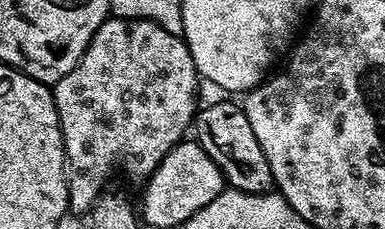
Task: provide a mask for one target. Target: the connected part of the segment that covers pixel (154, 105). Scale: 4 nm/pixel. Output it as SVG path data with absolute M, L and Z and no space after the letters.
M106 18L101 23L99 30L91 38L89 45L85 47L85 52L81 55L79 63L67 75L59 78L56 84L52 85L55 110L61 123L61 137L65 143L65 170L69 181L69 206L74 213L76 211L88 213L92 209L93 205L97 203L98 196L106 191L108 184L105 183L112 178L116 168L122 168L131 179L138 180L138 182L149 179L150 174L159 166L159 162L163 162L163 158L167 158L171 149L186 139L188 132L185 131L188 128L190 131L199 111L197 84L199 85L197 67L191 58L191 50L185 45L185 41L180 35L171 33L155 21L149 20Z

